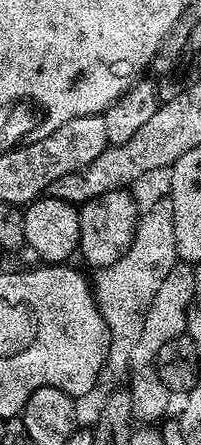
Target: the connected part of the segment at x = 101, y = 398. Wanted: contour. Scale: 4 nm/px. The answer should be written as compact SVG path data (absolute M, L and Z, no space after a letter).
M162 194L159 200L154 200L147 208L145 205L141 209L136 234L126 253L107 268L97 269L96 278L93 277L92 287L98 309L110 331L110 350L106 359L105 375L108 380L110 376L114 384L99 382L95 388L88 390L86 396L75 399L74 409L79 425L93 426L107 405L109 396L115 392L115 386L127 383L132 346L140 342L140 330L144 330L144 318L152 306L152 298L156 298L156 290L160 290L164 278L168 278L168 274L178 263L172 202L169 195Z

